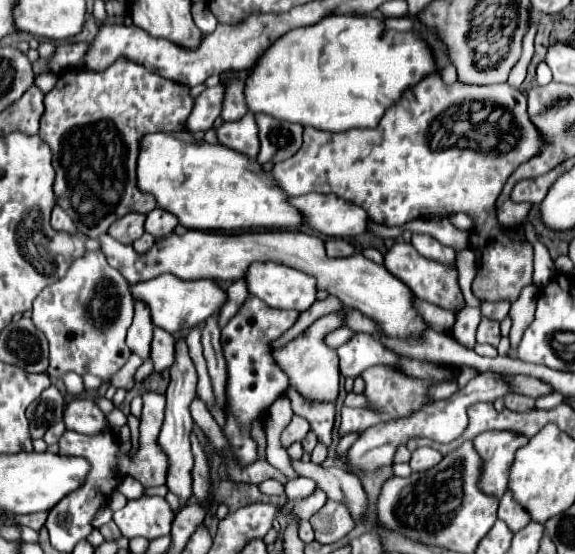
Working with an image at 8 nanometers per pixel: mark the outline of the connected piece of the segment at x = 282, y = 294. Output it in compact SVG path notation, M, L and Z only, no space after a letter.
M252 263L248 273L248 291L262 299L268 307L278 307L278 309L296 309L296 311L306 311L314 301L316 301L316 279L310 275L304 275L296 269L290 269L286 265L278 263Z

